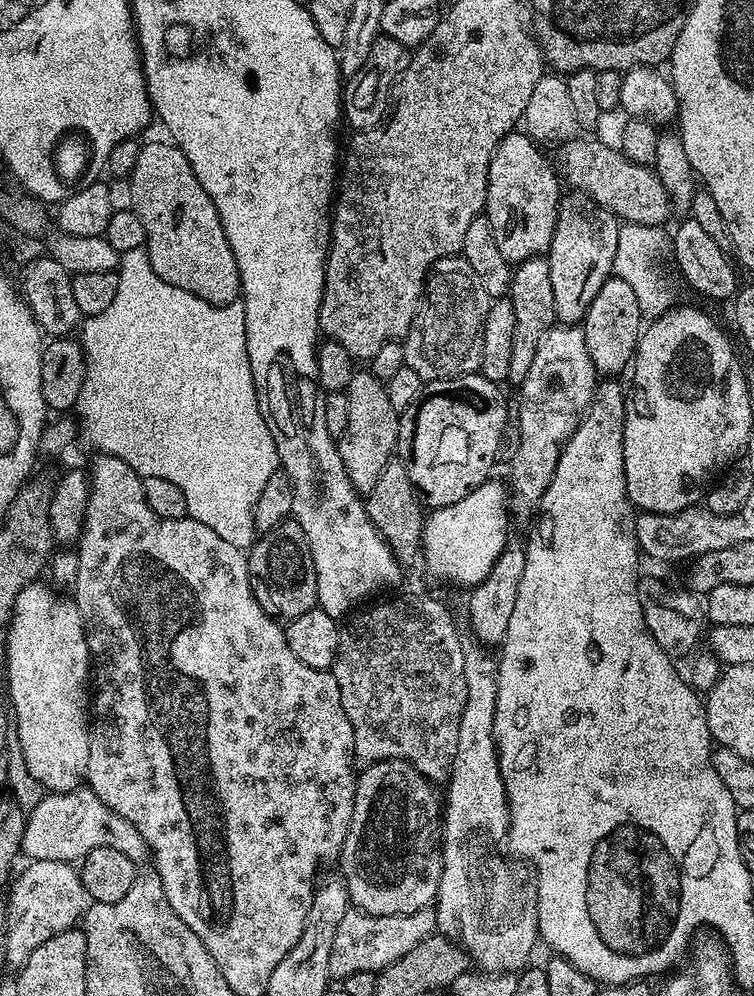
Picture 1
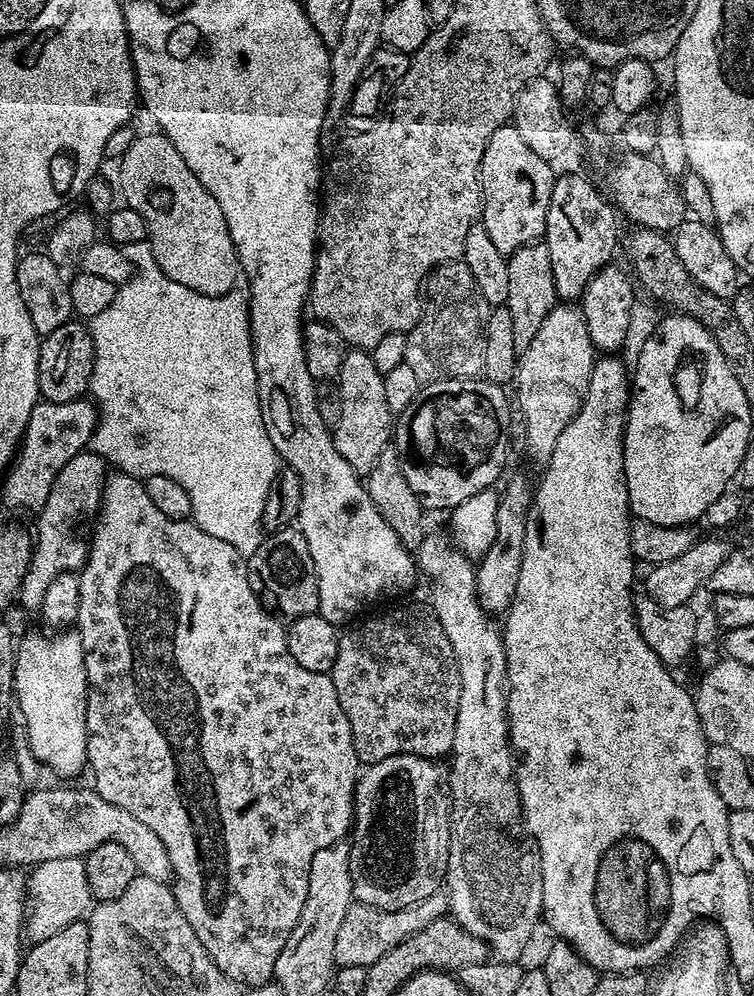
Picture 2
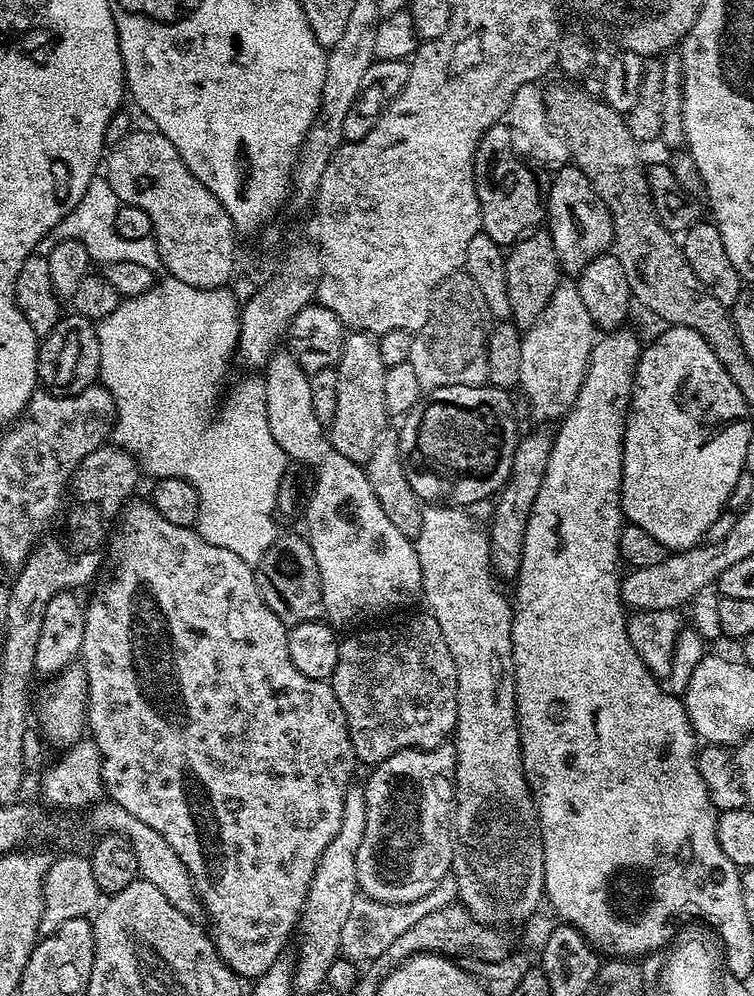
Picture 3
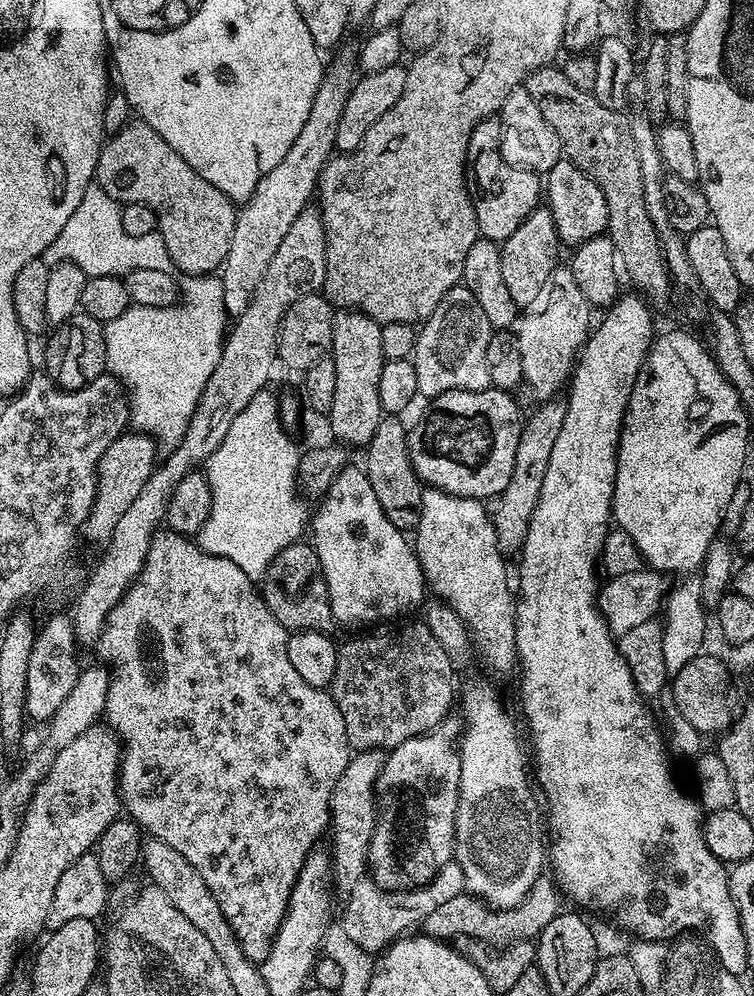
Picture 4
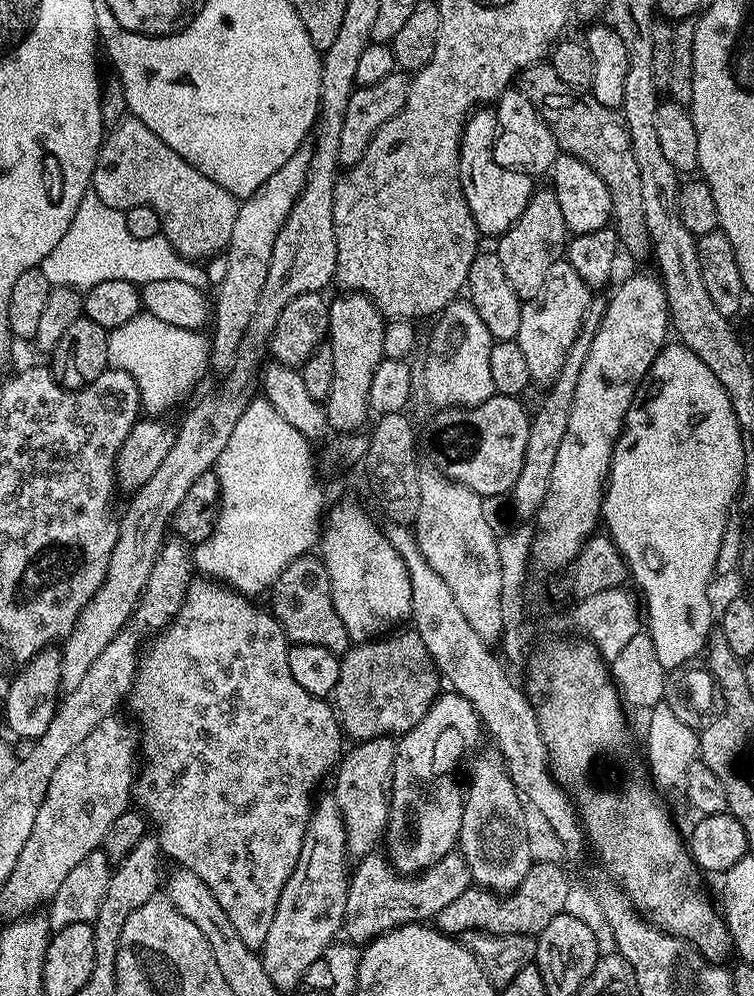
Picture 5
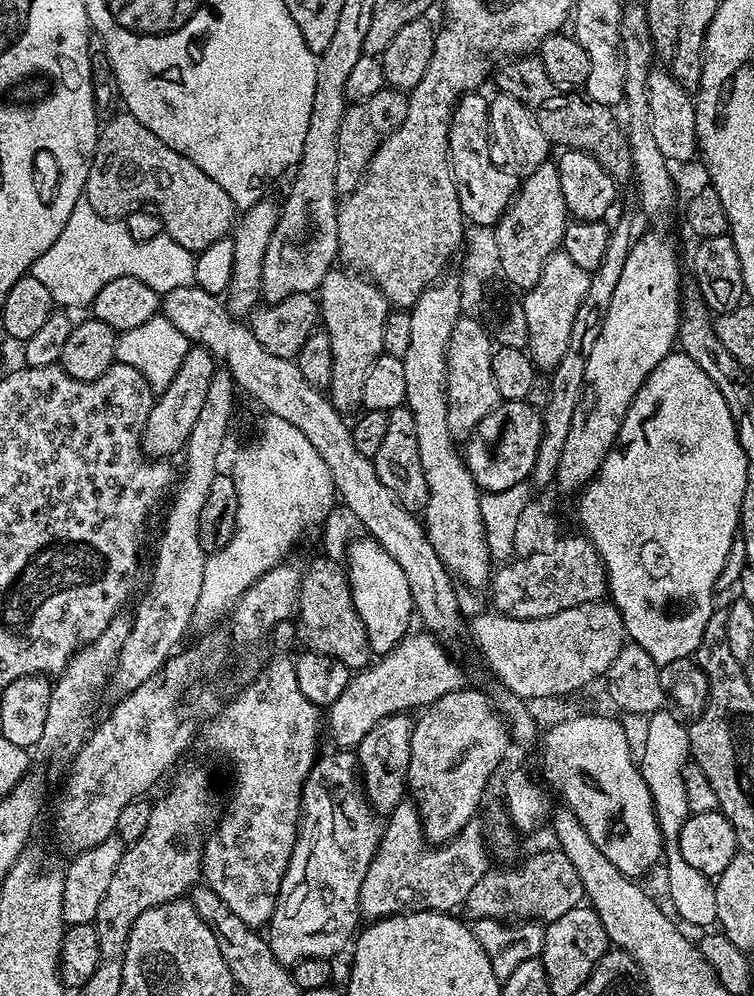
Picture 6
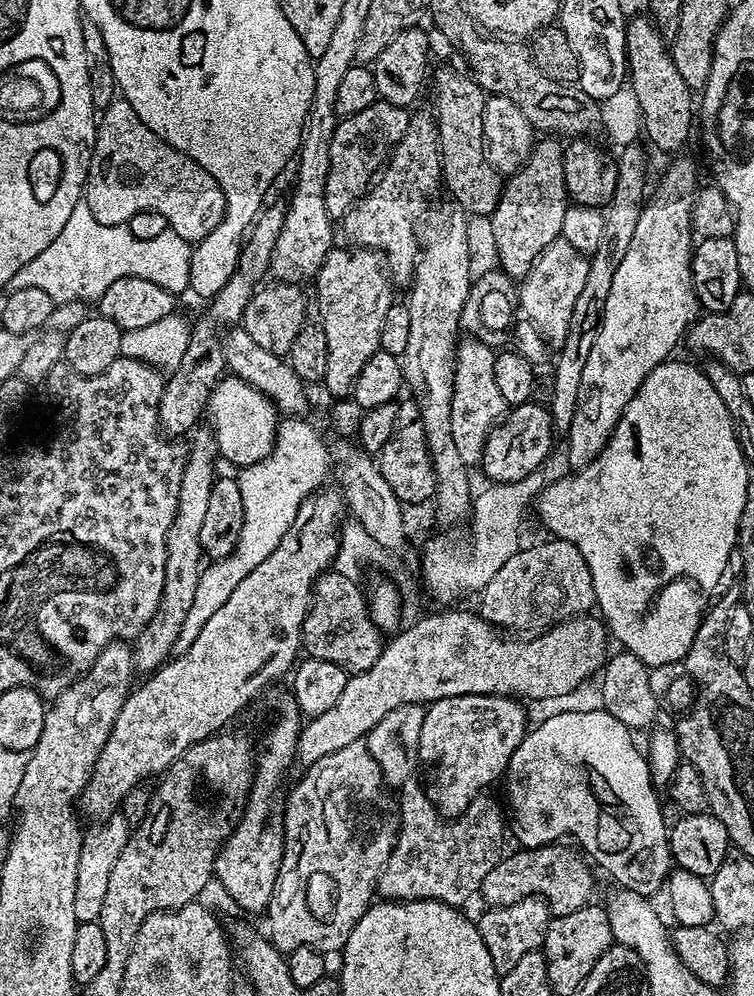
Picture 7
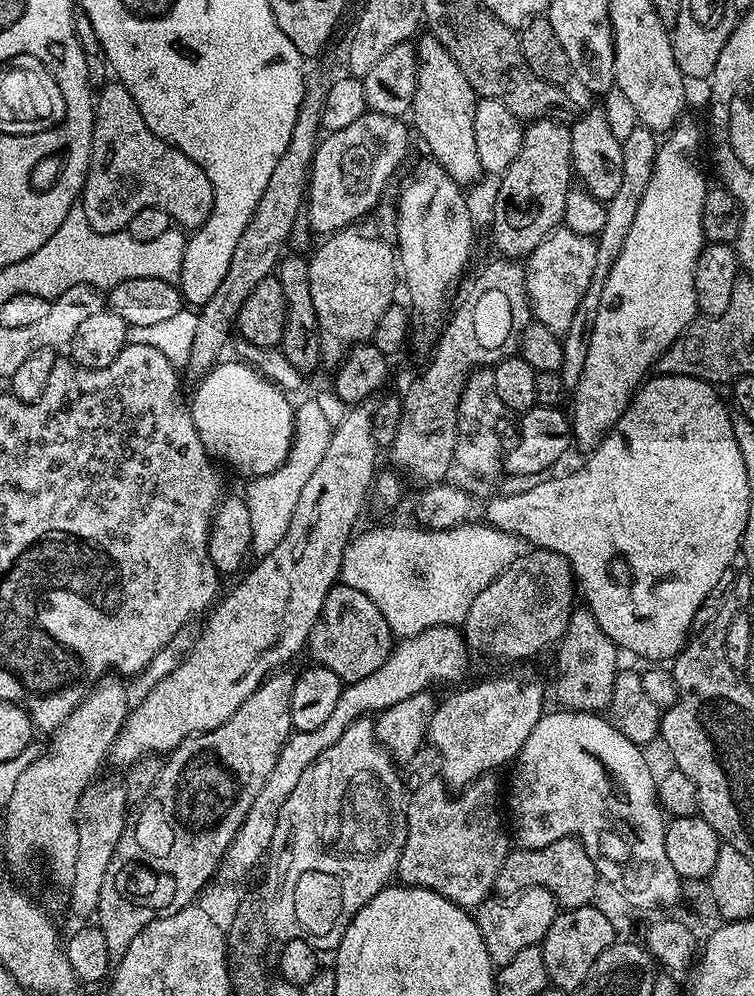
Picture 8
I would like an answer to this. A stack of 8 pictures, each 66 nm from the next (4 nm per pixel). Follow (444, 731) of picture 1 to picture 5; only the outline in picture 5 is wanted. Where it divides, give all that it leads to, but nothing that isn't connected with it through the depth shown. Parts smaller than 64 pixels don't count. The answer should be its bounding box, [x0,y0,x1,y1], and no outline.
[334,630,442,741]

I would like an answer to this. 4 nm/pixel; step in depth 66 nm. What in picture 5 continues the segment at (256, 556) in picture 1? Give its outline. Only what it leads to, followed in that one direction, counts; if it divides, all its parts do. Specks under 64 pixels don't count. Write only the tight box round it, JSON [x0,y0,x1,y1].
[270,555,350,654]

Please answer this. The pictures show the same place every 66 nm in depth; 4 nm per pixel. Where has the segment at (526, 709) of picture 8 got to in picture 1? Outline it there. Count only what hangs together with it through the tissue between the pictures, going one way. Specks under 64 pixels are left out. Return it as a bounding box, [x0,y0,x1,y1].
[338,760,442,916]

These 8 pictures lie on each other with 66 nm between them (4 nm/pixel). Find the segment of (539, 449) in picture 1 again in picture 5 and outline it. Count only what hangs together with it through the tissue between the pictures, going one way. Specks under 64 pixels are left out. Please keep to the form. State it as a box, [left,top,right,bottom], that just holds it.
[515,258,593,381]

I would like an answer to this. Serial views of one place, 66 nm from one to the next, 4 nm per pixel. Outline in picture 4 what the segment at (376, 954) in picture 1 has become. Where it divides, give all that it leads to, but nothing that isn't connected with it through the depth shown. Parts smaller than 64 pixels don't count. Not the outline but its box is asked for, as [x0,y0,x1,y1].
[344,863,465,954]

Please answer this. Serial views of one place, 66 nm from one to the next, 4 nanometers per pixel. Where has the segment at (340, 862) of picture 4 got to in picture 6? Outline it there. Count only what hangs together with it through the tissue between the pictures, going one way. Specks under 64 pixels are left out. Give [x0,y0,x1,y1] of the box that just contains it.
[354,714,413,814]

